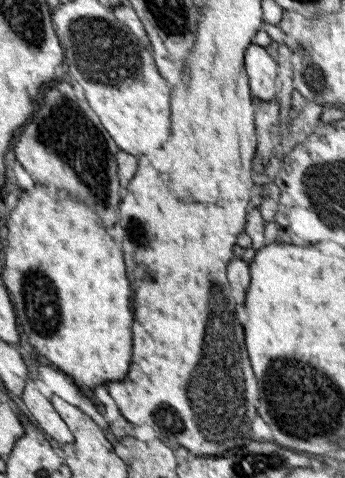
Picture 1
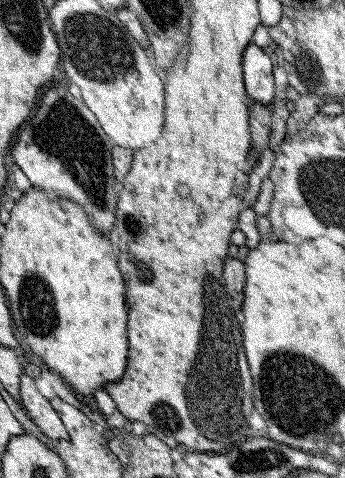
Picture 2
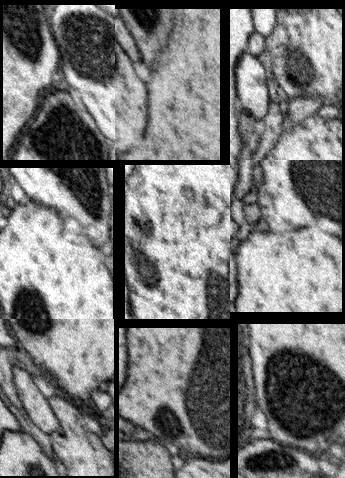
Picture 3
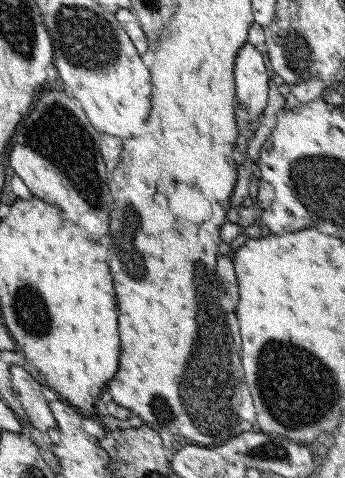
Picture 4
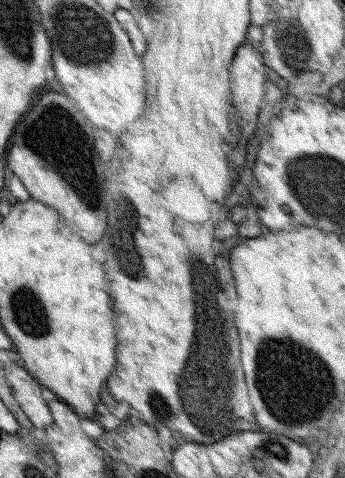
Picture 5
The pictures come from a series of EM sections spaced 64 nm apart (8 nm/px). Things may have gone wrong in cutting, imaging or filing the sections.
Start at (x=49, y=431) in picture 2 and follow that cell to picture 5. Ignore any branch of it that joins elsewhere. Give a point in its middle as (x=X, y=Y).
(x=27, y=389)

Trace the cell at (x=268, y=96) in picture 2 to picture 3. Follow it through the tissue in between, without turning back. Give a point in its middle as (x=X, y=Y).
(x=253, y=86)

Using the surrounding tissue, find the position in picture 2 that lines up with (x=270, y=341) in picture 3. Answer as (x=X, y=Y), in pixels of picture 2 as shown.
(x=263, y=336)

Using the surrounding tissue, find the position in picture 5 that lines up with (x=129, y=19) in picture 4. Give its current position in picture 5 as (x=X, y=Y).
(x=129, y=19)

